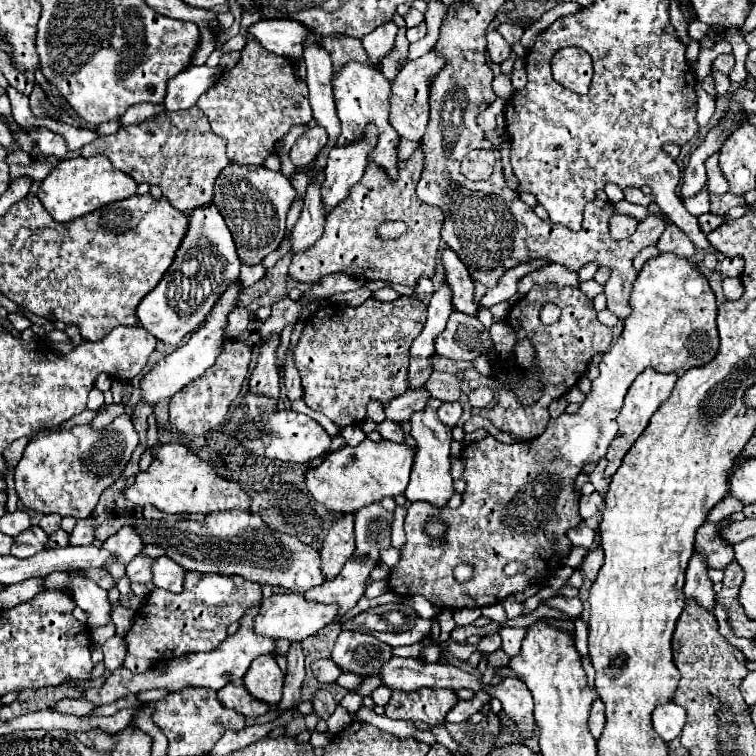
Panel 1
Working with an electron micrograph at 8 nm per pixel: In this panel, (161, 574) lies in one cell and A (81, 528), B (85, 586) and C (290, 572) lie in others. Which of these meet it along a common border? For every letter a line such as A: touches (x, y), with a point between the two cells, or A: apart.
A: apart
B: apart
C: touches (176, 562)

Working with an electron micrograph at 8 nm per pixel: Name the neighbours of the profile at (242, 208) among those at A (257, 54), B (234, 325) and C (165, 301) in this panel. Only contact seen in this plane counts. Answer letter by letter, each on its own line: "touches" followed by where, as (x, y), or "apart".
A: touches (245, 166)
B: apart
C: touches (229, 231)

